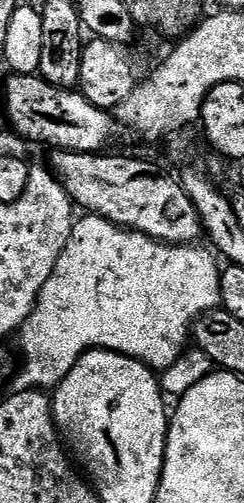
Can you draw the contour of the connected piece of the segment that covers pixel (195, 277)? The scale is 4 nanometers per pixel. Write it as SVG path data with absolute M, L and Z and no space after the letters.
M85 213L74 222L71 229L71 237L59 257L55 261L55 269L51 277L47 277L47 285L37 298L37 304L33 306L33 311L25 319L23 326L19 328L21 335L21 372L17 375L18 391L32 391L34 389L53 389L57 384L71 373L71 369L77 362L87 354L88 351L118 351L120 355L126 355L132 359L137 359L145 364L150 371L162 373L168 367L173 367L181 359L181 354L185 351L185 346L190 346L191 336L194 326L202 315L208 311L218 310L221 301L221 273L222 268L217 267L218 256L212 250L204 251L201 245L178 245L175 243L160 243L157 239L144 235L139 231L130 231L127 227L120 227L118 223L112 223L111 220L103 218L96 213Z

